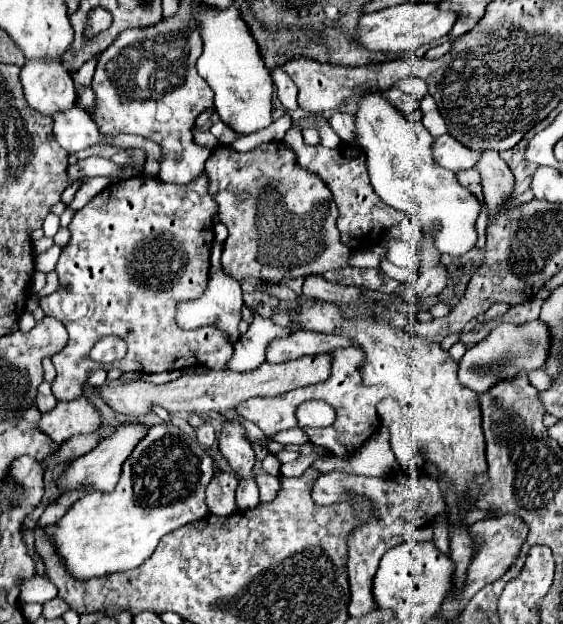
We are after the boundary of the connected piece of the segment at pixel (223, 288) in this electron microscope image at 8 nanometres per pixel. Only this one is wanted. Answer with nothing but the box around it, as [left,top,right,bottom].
[176,243,244,345]

